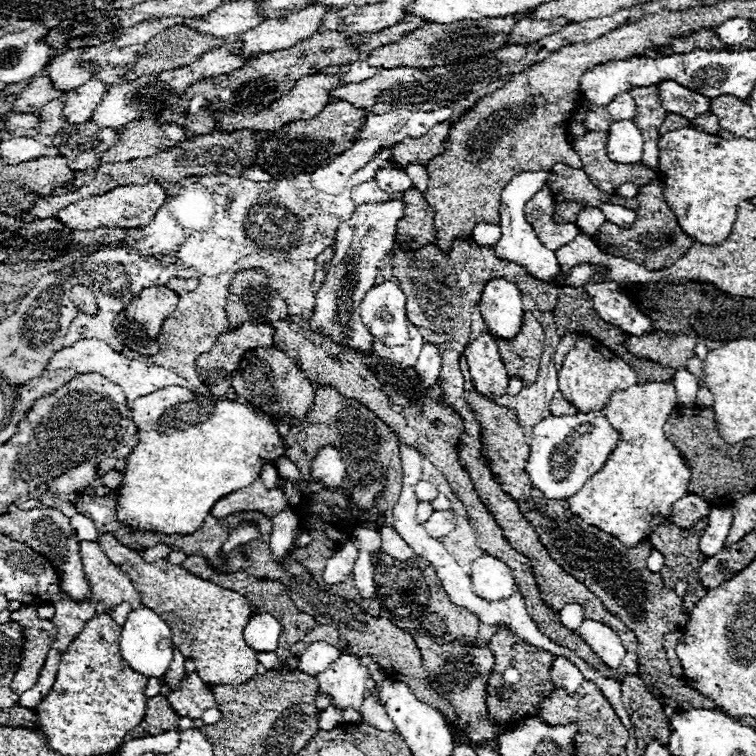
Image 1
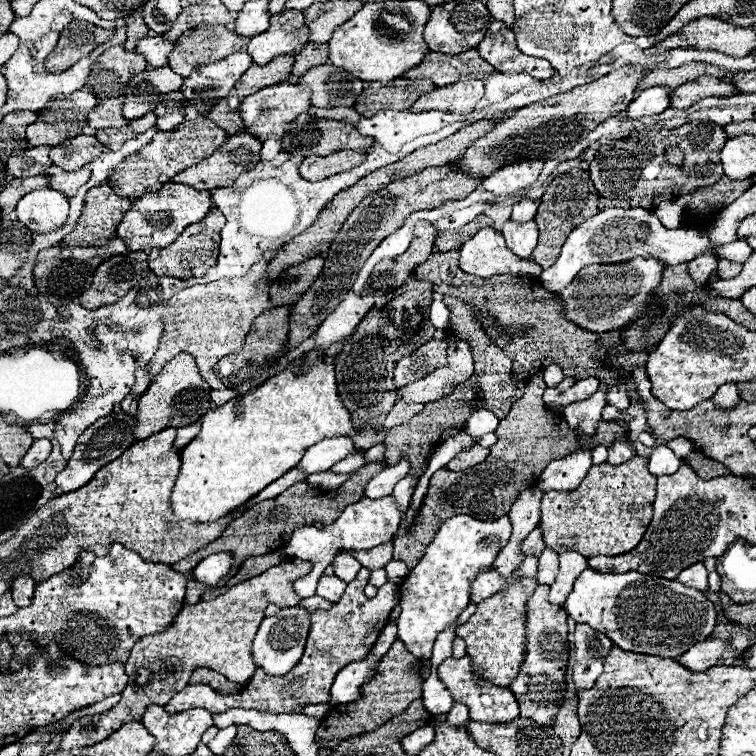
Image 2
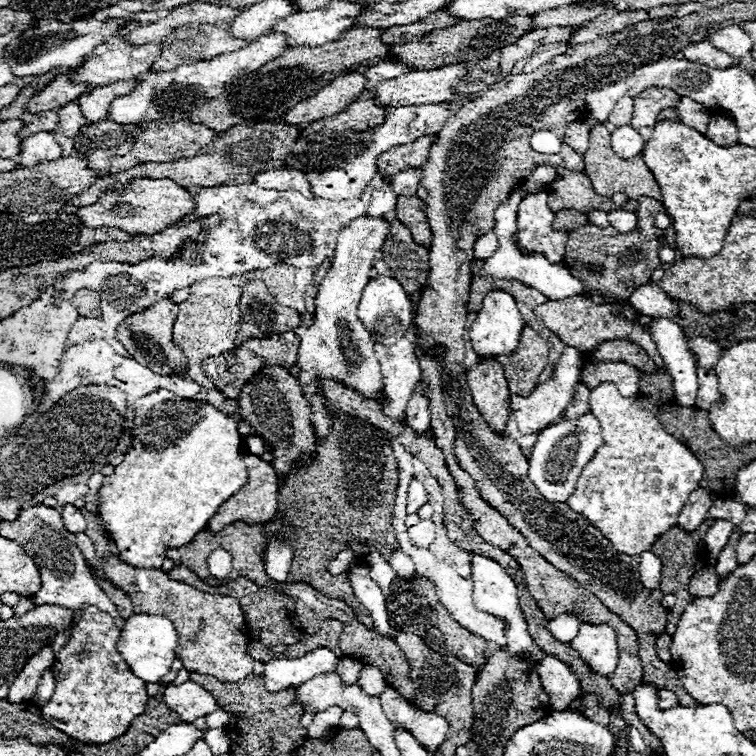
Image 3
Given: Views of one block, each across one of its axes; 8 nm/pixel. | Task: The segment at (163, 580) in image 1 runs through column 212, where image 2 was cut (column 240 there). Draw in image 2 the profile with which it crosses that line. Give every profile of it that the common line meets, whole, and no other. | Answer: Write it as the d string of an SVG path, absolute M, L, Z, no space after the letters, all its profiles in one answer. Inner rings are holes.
M288 558L286 562L272 566L260 576L254 576L228 588L228 592L218 596L216 600L184 606L172 626L154 636L144 636L134 644L130 658L124 666L128 674L128 684L122 692L122 700L102 714L78 718L64 732L60 750L98 744L128 720L140 720L148 704L166 704L172 696L176 696L176 692L180 692L180 688L188 686L192 672L198 668L210 668L226 676L230 682L248 684L248 680L258 670L252 658L252 640L258 632L260 622L264 620L266 606L296 606L302 598L294 592L294 580L306 576L310 570L312 564Z

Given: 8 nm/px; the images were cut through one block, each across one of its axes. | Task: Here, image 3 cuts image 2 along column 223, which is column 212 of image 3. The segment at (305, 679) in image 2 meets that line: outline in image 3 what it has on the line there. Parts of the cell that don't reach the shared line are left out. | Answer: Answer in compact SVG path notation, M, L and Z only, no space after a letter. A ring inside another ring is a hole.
M186 680L180 686L168 684L164 690L164 700L168 708L172 708L172 712L176 712L184 722L194 722L196 718L220 708L216 698L192 680Z

